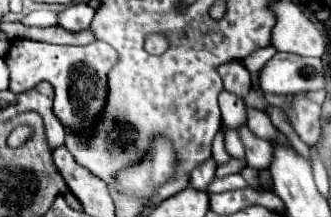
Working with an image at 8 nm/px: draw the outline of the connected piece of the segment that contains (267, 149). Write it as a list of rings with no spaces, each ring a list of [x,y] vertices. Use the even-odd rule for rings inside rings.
[[[247,123],[239,125],[237,133],[239,133],[239,137],[245,145],[245,151],[247,151],[247,165],[253,169],[259,169],[259,171],[267,169],[267,163],[271,163],[271,145],[265,139],[257,137],[247,127]]]

